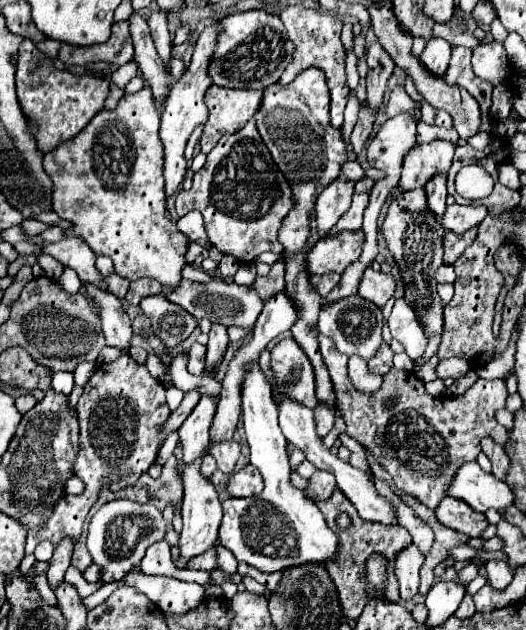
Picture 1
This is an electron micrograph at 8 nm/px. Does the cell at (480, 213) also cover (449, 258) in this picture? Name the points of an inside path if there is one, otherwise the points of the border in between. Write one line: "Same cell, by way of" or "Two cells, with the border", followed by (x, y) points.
Two cells, with the border (447, 231), (455, 232), (457, 235), (462, 235), (464, 232), (470, 231), (471, 229), (477, 227)

